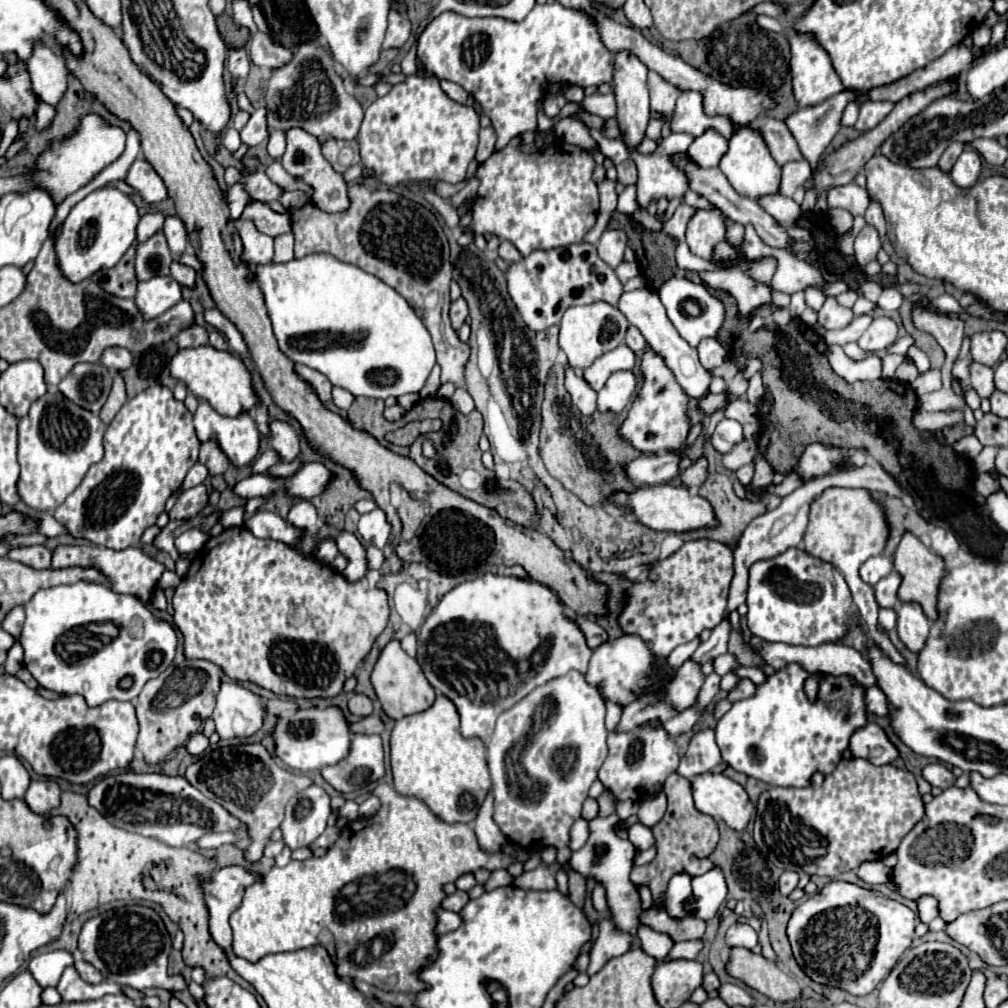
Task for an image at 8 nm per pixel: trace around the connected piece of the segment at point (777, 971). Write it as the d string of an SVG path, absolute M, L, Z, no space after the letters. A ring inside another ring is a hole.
M730 948L726 972L774 1002L792 1002L802 998L802 988L794 976L748 948Z

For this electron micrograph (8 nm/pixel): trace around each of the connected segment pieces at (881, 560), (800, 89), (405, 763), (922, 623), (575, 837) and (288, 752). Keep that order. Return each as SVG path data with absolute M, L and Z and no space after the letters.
M874 556L860 566L860 578L866 584L874 586L880 578L888 576L892 570L894 570L894 560L890 556Z
M786 30L788 42L790 42L790 70L792 70L792 86L794 86L794 96L800 106L814 106L824 102L826 98L838 94L844 86L838 78L838 74L832 68L832 60L828 52L814 40L812 34L806 32L794 32Z
M436 694L434 704L418 714L406 716L394 724L390 734L390 766L394 788L404 796L420 798L444 822L472 822L490 790L486 748L478 738L460 738L460 718L456 706Z
M904 602L898 610L898 636L906 648L914 654L924 650L930 634L930 620L926 618L922 606Z
M584 818L576 820L572 824L572 830L570 830L570 848L572 850L580 850L584 846L584 842L588 840L590 836L590 830L588 830L588 822Z
M338 708L296 710L294 714L284 716L276 722L272 738L274 738L276 756L290 768L296 768L302 772L320 770L322 766L340 762L340 758L348 754L348 746L350 746L348 724Z

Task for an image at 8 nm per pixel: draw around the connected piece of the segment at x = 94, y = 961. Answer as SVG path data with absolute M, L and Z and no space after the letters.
M124 906L90 918L82 926L78 950L82 952L82 958L90 962L96 970L100 970L100 974L110 982L130 986L136 990L164 988L178 992L186 988L182 978L170 978L166 974L172 944L160 916L152 908Z

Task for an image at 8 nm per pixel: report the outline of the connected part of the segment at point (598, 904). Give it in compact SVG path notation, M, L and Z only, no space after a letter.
M596 884L596 886L594 886L594 890L592 890L592 902L594 902L594 908L596 908L600 914L609 910L606 900L606 888L604 888L604 884Z

